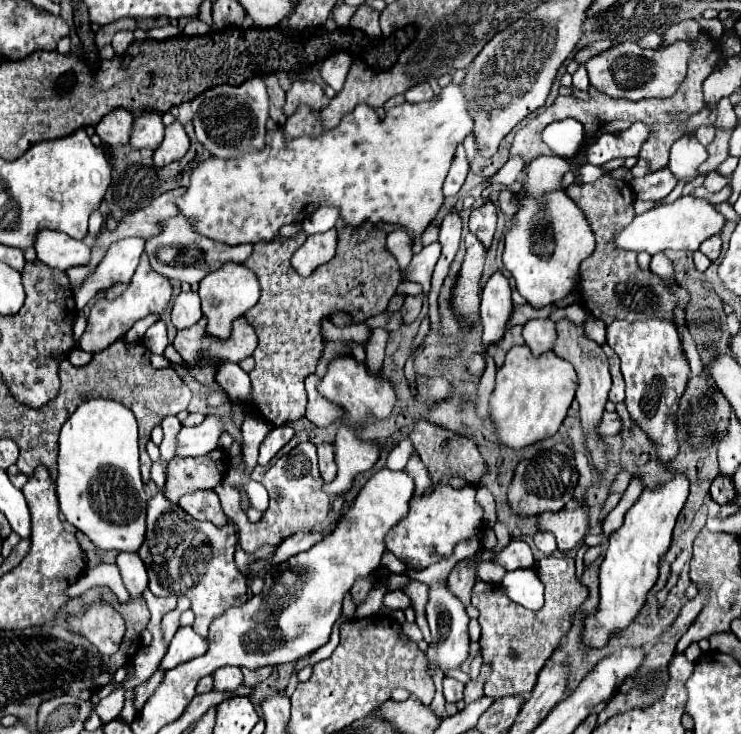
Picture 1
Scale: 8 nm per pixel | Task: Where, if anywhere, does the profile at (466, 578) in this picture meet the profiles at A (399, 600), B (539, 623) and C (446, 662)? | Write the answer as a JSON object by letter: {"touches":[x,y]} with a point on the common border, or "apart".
{"A":"apart","B":{"touches":[471,592]},"C":{"touches":[455,595]}}

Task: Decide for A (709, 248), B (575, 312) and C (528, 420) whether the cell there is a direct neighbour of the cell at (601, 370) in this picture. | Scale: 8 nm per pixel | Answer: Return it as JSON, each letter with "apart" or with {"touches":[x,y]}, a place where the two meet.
{"A":"apart","B":{"touches":[569,319]},"C":{"touches":[573,368]}}

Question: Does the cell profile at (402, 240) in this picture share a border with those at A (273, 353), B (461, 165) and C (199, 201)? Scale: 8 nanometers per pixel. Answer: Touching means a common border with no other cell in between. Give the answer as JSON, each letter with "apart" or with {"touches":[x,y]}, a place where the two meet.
{"A":{"touches":[392,255]},"B":"apart","C":{"touches":[406,230]}}

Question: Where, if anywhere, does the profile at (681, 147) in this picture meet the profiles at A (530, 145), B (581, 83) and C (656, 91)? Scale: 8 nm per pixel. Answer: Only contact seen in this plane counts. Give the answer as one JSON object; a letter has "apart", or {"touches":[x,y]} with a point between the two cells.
{"A":{"touches":[670,148]},"B":"apart","C":"apart"}

